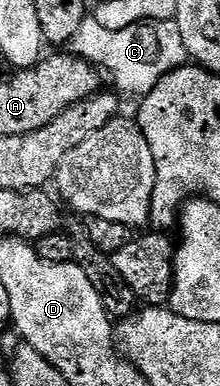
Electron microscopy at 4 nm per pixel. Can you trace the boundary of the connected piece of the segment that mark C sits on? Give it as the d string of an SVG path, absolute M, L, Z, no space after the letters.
M89 16L71 37L69 50L70 53L90 62L106 77L108 74L115 81L114 89L124 95L125 93L136 96L148 94L161 78L188 61L185 40L181 40L181 32L174 20L138 22L129 28L110 30L101 28L101 24L97 24L97 20Z

